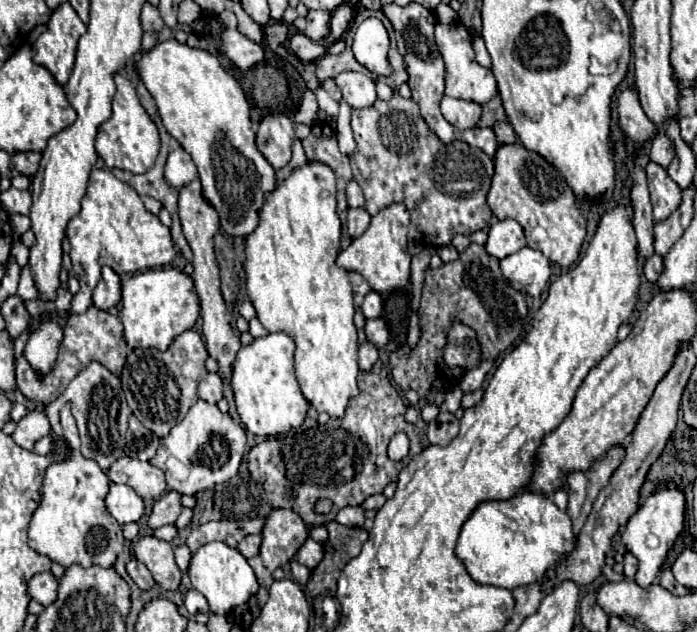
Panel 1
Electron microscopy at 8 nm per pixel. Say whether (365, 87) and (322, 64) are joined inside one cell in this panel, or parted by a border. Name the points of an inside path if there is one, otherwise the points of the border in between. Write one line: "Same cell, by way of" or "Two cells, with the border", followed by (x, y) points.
Two cells, with the border (335, 79), (335, 76), (341, 72), (363, 72), (375, 81)

